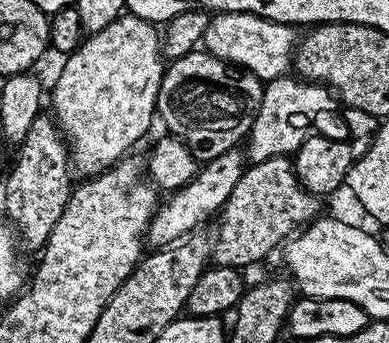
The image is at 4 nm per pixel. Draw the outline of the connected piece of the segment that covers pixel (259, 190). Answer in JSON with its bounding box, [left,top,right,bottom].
[211,157,322,268]

